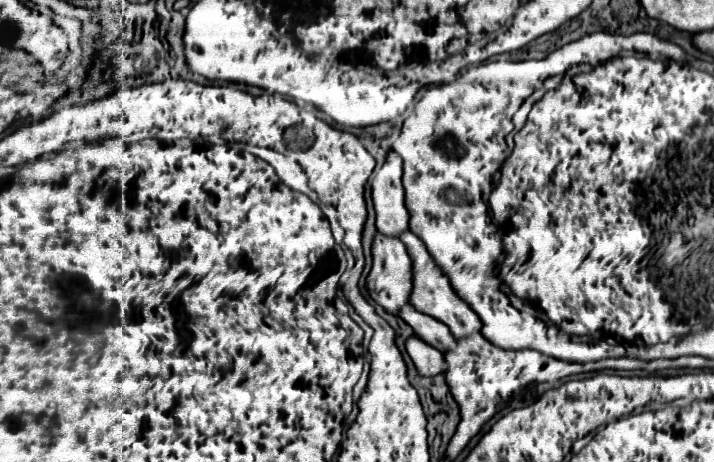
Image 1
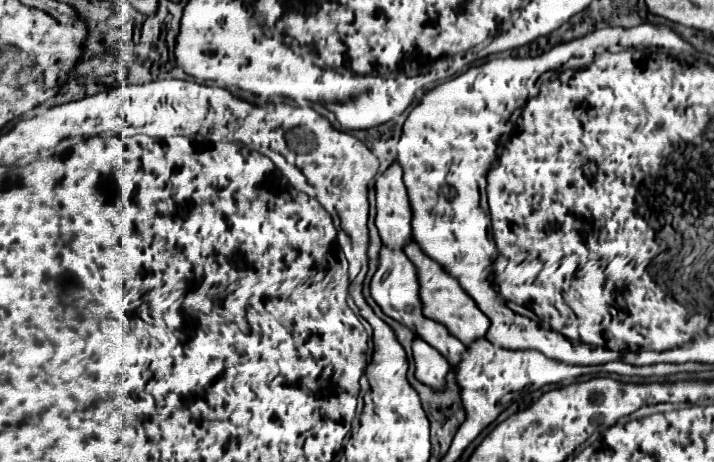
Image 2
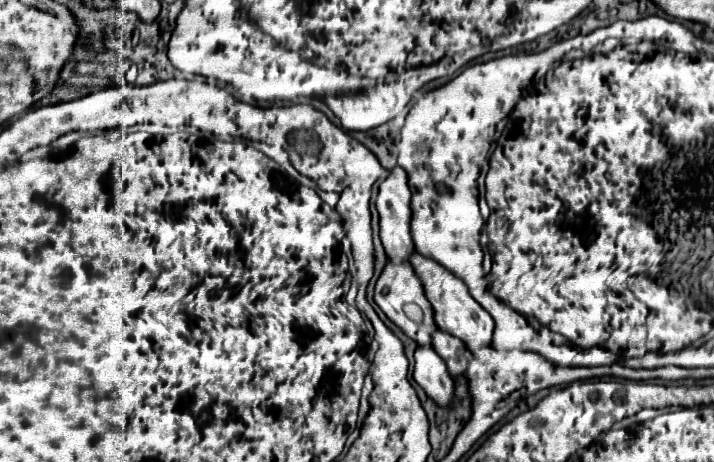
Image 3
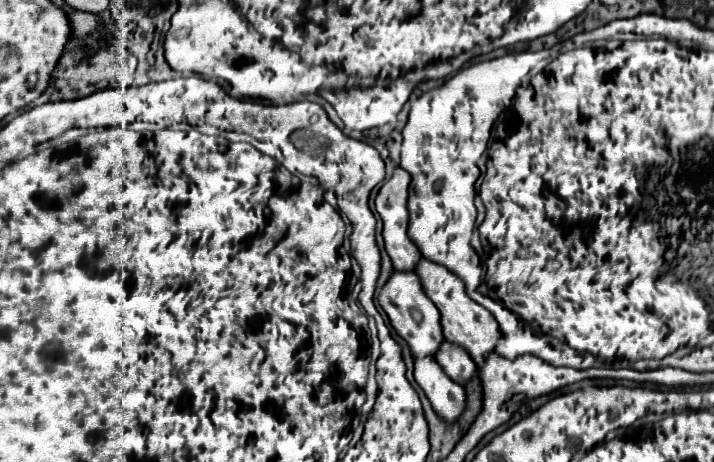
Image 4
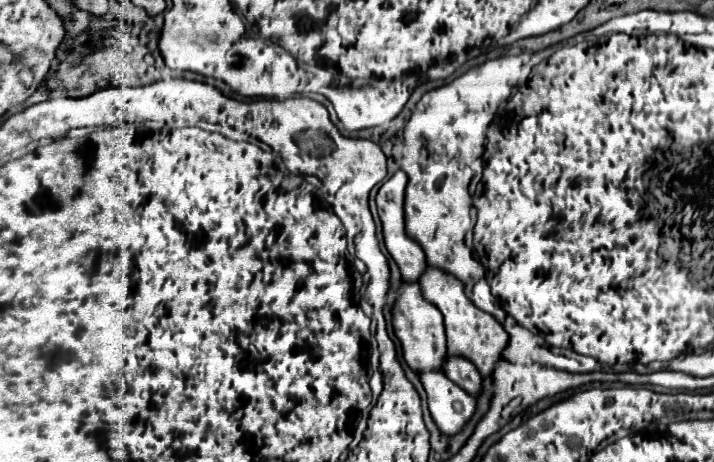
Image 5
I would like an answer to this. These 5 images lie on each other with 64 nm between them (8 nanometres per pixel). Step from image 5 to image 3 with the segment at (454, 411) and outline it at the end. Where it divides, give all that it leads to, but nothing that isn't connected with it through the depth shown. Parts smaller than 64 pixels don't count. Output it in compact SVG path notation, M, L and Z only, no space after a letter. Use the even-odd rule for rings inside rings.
M418 348L416 354L416 366L414 366L414 380L440 404L440 408L448 408L452 400L456 398L456 386L450 378L444 360L434 352L434 348Z

